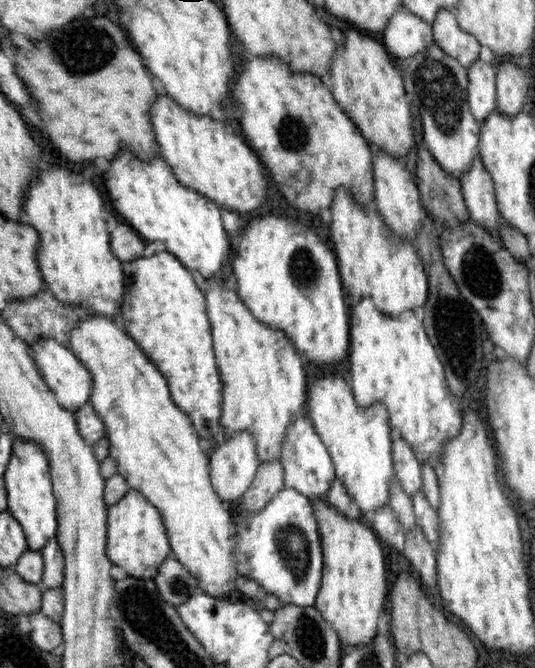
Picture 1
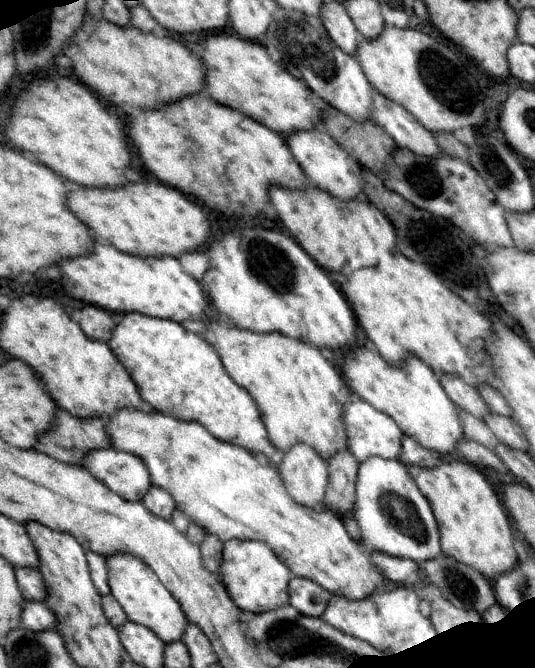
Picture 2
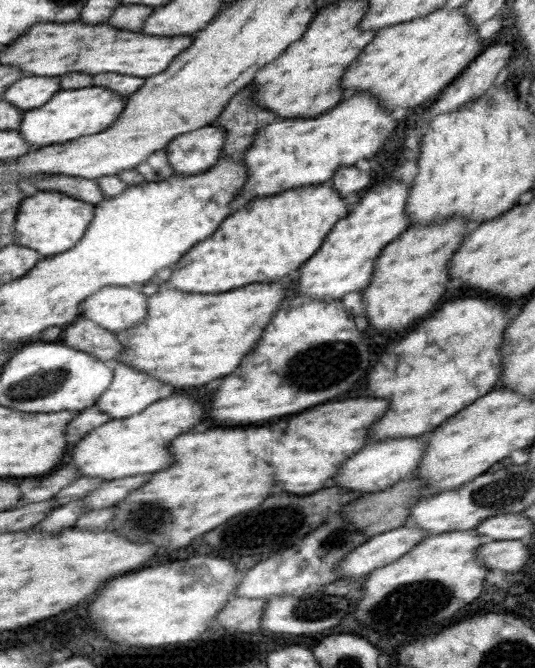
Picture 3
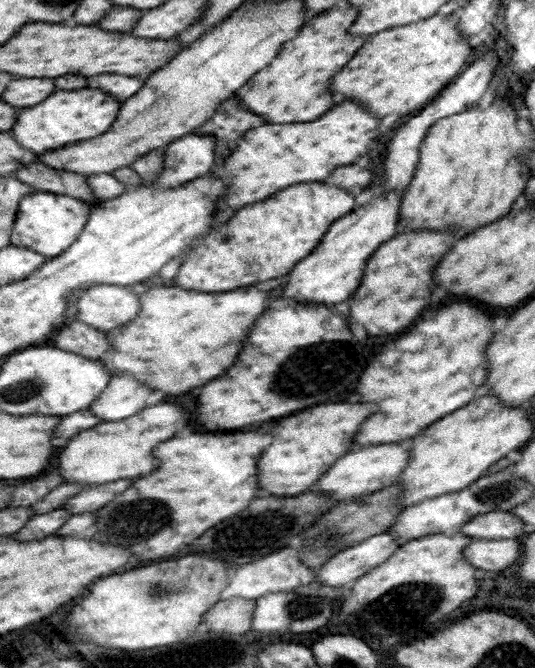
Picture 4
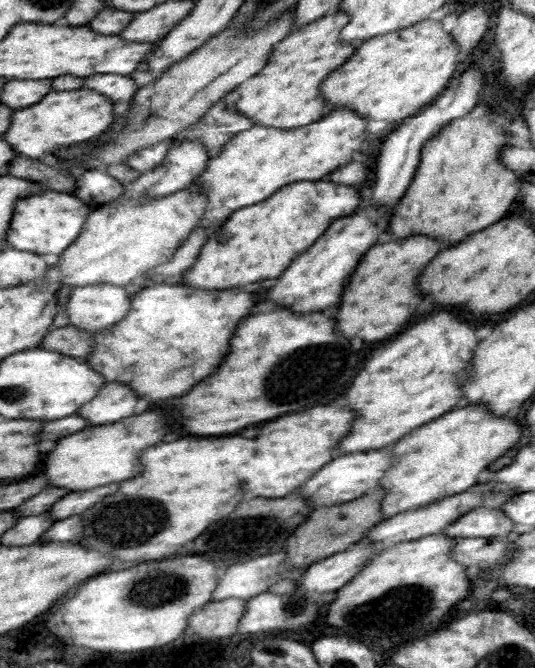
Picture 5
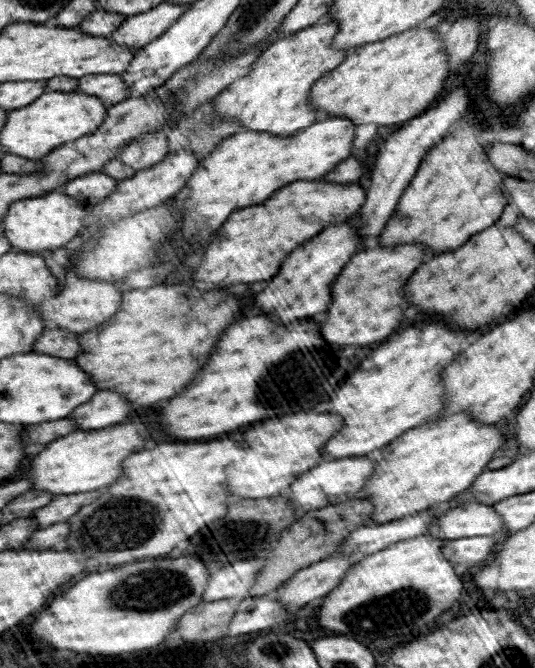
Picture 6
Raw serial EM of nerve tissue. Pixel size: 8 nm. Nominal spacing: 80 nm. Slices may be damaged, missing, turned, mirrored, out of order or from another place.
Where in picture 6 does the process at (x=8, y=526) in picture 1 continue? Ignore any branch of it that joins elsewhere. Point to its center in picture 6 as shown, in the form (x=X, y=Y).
(x=13, y=95)

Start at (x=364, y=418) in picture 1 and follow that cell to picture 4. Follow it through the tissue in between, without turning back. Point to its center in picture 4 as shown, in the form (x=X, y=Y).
(x=114, y=450)

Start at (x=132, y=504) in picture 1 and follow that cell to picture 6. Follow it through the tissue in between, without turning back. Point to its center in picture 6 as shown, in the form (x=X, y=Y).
(x=44, y=224)

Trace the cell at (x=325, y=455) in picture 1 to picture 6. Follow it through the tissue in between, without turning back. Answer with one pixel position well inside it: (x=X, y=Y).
(x=110, y=408)

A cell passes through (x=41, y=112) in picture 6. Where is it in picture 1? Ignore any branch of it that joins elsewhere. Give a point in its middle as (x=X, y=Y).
(x=29, y=483)

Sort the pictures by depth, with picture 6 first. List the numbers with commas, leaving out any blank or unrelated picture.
6, 5, 4, 3, 2, 1

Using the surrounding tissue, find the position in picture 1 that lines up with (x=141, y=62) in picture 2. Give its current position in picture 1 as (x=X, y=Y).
(x=290, y=35)

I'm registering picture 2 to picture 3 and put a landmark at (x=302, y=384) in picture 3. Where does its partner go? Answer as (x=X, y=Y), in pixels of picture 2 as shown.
(x=299, y=282)

